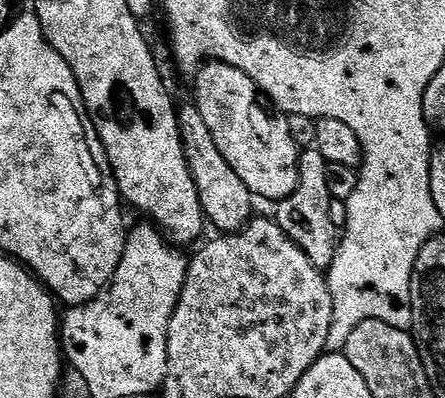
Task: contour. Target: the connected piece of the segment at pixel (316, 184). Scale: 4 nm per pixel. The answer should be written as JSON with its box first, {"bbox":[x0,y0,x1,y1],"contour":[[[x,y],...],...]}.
{"bbox":[275,150,339,272],"contour":[[[301,150],[301,175],[299,184],[291,196],[287,196],[283,201],[276,203],[275,220],[283,232],[296,246],[315,264],[315,268],[322,272],[328,271],[332,267],[337,255],[339,243],[339,222],[333,219],[333,209],[335,203],[331,196],[331,191],[327,188],[327,168],[329,162],[317,151]]]}

